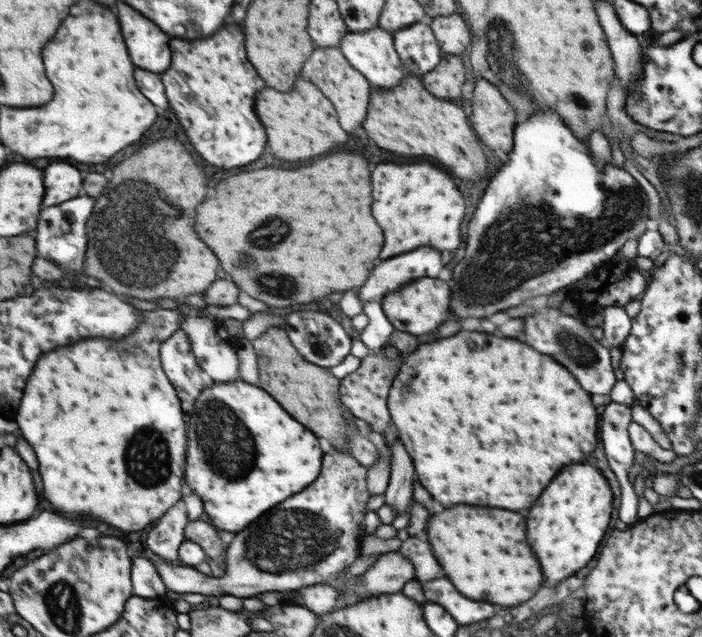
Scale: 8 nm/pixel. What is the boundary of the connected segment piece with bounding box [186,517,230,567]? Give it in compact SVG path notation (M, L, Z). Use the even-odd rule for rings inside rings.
M206 517L198 518L187 525L186 540L199 543L214 564L227 567L226 554L230 540Z

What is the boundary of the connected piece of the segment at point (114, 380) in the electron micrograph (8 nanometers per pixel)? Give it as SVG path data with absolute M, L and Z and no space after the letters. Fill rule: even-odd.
M172 309L145 310L142 312L142 323L137 325L129 336L123 338L125 342L125 356L119 356L119 340L107 340L107 338L87 338L81 340L77 344L65 346L65 348L57 348L49 354L45 354L39 360L39 366L35 366L35 374L29 378L27 384L27 394L23 398L19 416L17 416L17 424L23 430L23 436L31 442L31 446L37 452L39 464L41 464L41 474L43 474L43 482L45 482L45 498L59 510L59 512L69 512L75 514L79 518L89 518L89 520L103 520L103 522L111 522L120 530L127 532L135 532L143 530L145 526L149 526L149 522L155 522L165 516L172 506L175 506L181 495L186 492L185 489L185 473L183 473L183 462L188 452L188 433L186 421L183 420L183 412L181 399L174 383L170 381L166 370L162 365L162 344L168 338L171 338L175 332L180 329L182 320L186 317L184 312Z

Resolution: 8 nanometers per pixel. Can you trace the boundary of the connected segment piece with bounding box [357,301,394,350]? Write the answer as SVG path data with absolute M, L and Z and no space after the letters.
M380 302L362 303L362 312L368 318L367 325L357 336L359 340L370 350L378 350L384 344L384 340L394 331L394 328L388 323Z

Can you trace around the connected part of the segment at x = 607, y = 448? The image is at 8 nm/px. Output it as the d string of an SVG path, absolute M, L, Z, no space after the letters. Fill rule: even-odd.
M611 401L604 406L603 430L599 430L599 434L609 468L619 483L626 480L627 470L633 466L634 448L627 433L630 421L627 405Z

